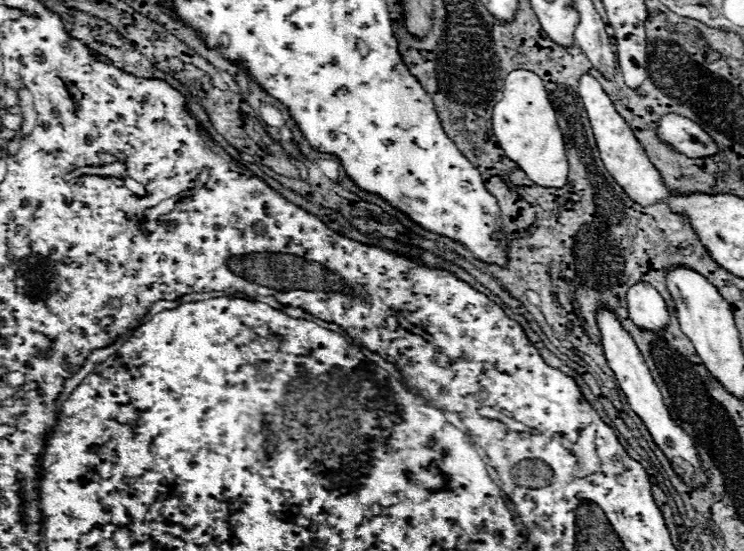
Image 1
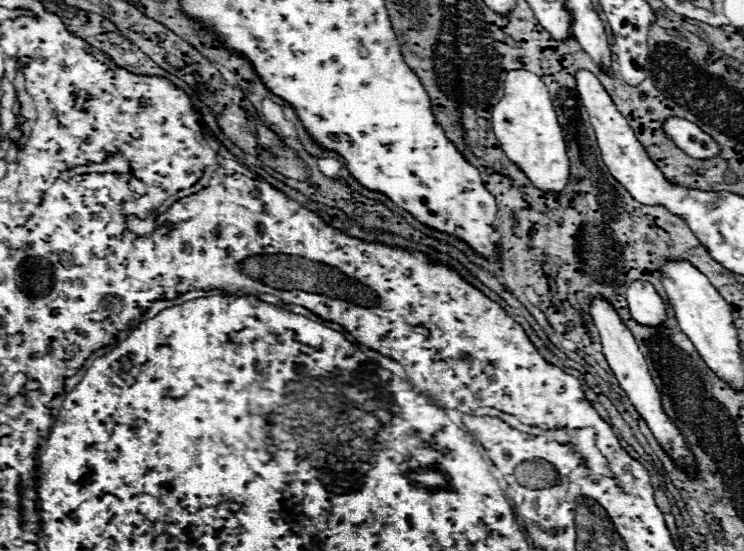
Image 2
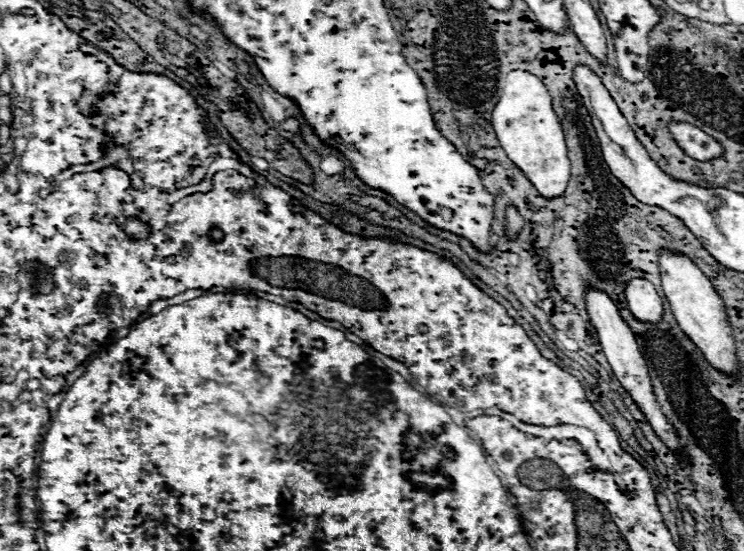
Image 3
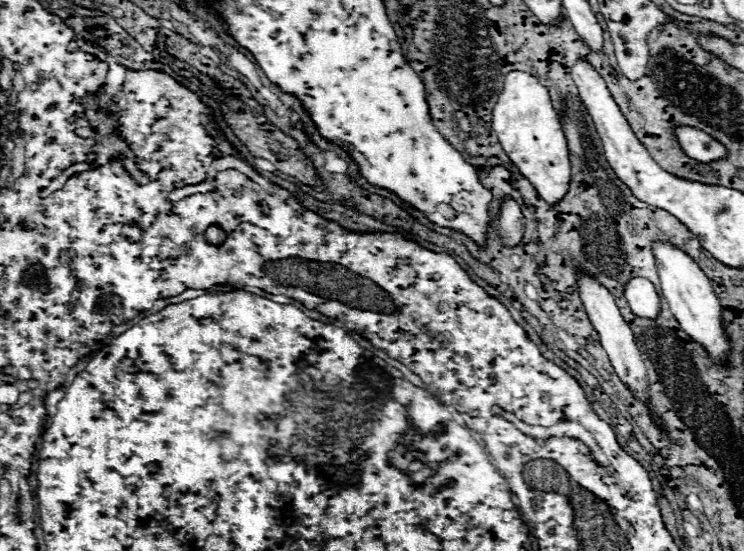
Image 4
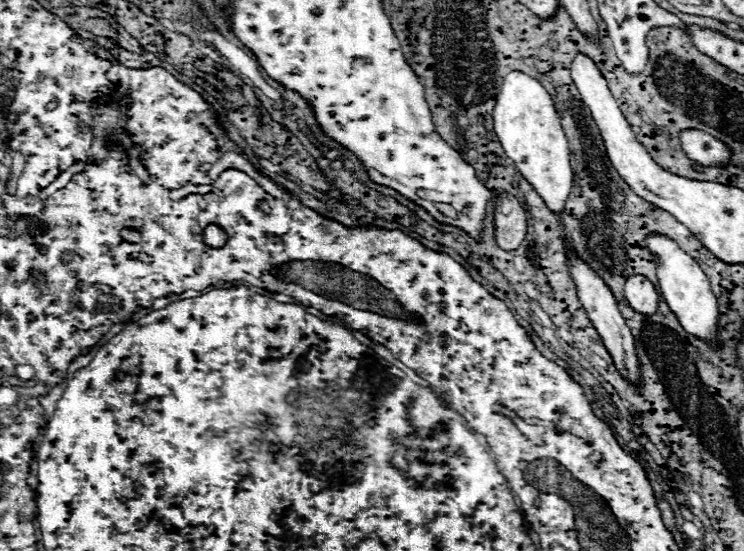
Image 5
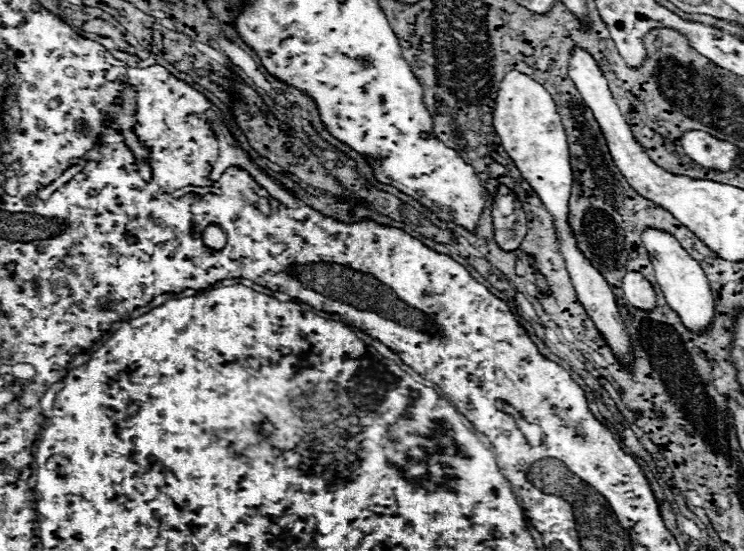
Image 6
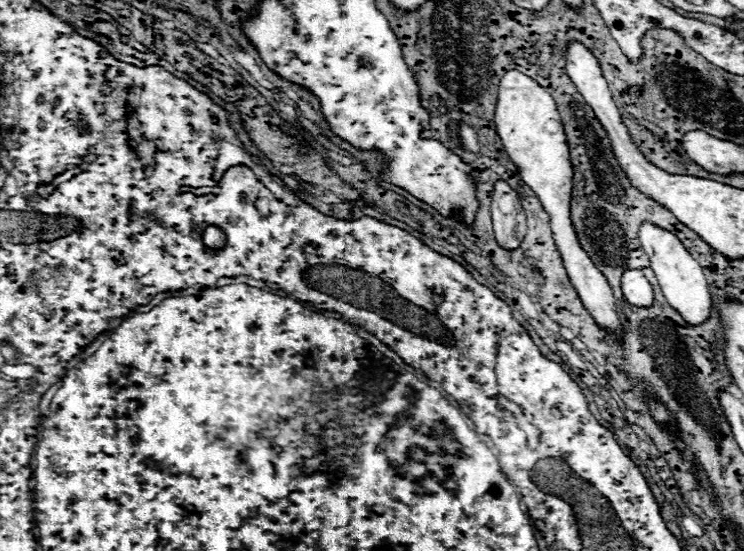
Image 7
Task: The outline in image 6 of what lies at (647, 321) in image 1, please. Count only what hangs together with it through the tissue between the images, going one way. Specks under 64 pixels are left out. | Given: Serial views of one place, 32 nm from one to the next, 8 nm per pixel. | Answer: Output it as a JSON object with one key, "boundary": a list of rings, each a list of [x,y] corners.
{"boundary":[[[628,272],[624,276],[624,300],[644,312],[650,312],[650,308],[656,308],[656,292],[652,284],[640,274],[640,272]]]}

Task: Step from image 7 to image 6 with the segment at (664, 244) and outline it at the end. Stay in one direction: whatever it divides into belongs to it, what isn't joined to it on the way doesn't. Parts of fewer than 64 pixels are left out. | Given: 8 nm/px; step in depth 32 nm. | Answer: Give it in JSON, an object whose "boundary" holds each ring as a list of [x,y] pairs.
{"boundary":[[[650,228],[642,234],[642,242],[652,258],[656,280],[658,280],[658,286],[660,286],[668,306],[680,316],[682,324],[686,328],[690,328],[690,332],[698,332],[698,334],[706,332],[708,326],[714,322],[716,302],[714,302],[710,284],[708,284],[708,278],[702,272],[700,264],[678,244],[676,238],[672,238],[666,232]]]}

